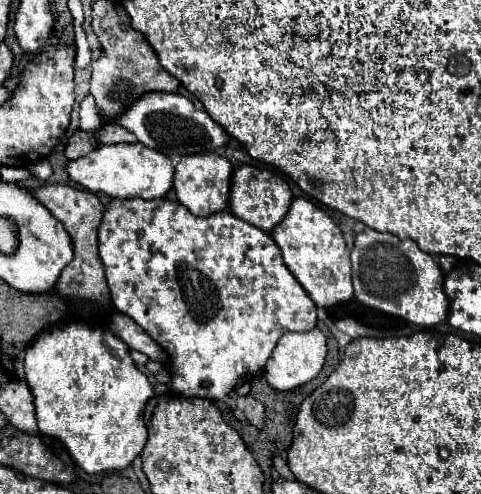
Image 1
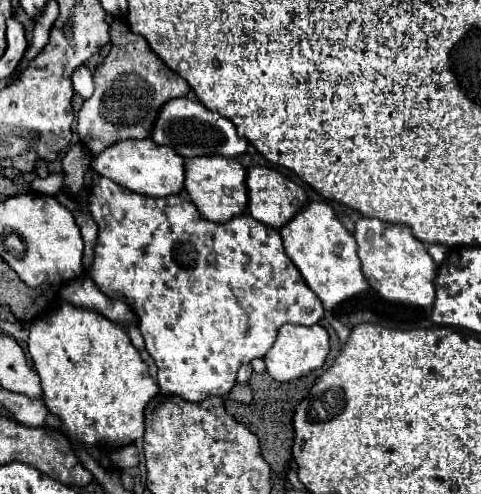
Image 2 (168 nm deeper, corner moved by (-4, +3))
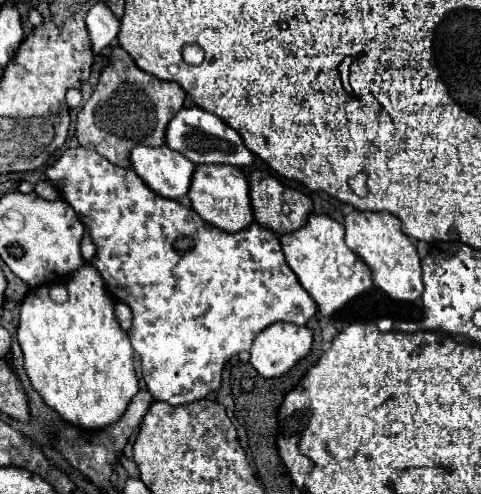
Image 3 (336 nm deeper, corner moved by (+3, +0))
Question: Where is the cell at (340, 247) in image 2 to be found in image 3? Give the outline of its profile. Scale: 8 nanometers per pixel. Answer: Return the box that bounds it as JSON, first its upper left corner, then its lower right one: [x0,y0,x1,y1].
[280,214,372,316]

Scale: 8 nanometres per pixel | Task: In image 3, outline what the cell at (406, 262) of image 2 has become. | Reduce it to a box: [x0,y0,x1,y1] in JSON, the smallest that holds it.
[344,210,422,302]

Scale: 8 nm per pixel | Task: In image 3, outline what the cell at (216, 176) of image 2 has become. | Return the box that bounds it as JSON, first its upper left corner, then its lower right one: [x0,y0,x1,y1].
[188,164,254,232]

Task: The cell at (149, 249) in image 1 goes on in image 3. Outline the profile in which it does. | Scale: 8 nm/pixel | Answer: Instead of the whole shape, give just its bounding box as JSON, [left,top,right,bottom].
[46,148,318,406]

